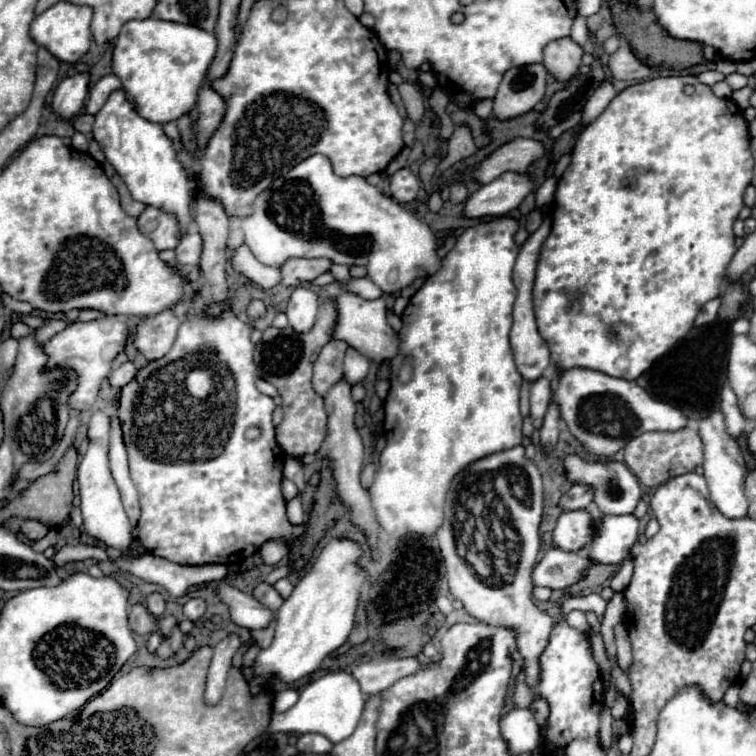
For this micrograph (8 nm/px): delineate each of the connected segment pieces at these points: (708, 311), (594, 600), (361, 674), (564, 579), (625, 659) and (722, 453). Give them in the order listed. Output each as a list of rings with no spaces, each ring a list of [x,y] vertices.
[[[720,297],[708,301],[708,303],[702,307],[702,311],[698,313],[698,317],[696,317],[696,325],[700,327],[700,325],[708,325],[708,323],[712,323],[712,321],[716,319],[718,307],[720,307]]]
[[[592,593],[592,595],[586,595],[586,597],[568,597],[564,603],[560,603],[560,613],[566,615],[570,613],[572,609],[580,609],[580,611],[594,611],[596,615],[602,615],[606,611],[606,601],[598,595],[598,593]]]
[[[382,657],[360,663],[350,669],[350,675],[360,683],[364,695],[374,695],[388,689],[400,677],[406,677],[418,671],[424,663],[416,661],[416,657],[396,659],[396,657]]]
[[[548,549],[540,563],[532,571],[534,585],[550,589],[566,589],[576,583],[588,569],[590,559],[578,553],[566,553],[562,549]]]
[[[620,623],[614,627],[616,633],[616,649],[618,649],[618,665],[622,667],[624,673],[630,671],[632,667],[632,647],[630,647],[630,639],[628,639],[628,631],[626,627]]]
[[[716,409],[710,417],[700,421],[700,435],[704,441],[704,477],[708,481],[710,501],[716,509],[728,519],[742,519],[748,515],[748,499],[744,495],[744,479],[746,479],[746,465],[740,453],[738,443],[726,433],[724,429],[724,415]]]

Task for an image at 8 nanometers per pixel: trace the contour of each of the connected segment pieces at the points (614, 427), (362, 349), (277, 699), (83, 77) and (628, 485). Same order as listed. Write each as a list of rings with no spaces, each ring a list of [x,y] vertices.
[[[584,367],[560,371],[552,399],[556,401],[560,417],[566,421],[570,433],[590,451],[592,457],[608,457],[646,431],[676,431],[688,423],[680,409],[674,409],[664,401],[654,401],[634,381],[616,379]]]
[[[342,291],[338,297],[334,297],[334,305],[338,311],[336,327],[332,329],[332,339],[346,341],[350,347],[354,347],[364,357],[380,363],[384,359],[392,359],[398,351],[398,335],[392,331],[392,327],[386,323],[386,303],[384,299],[362,299],[356,293]]]
[[[284,689],[284,691],[278,691],[278,693],[274,695],[274,711],[276,711],[276,713],[286,711],[286,709],[290,709],[290,705],[294,705],[294,701],[298,701],[296,689]]]
[[[80,73],[78,77],[66,77],[54,91],[52,113],[58,119],[66,121],[80,115],[86,95],[88,95],[88,73]]]
[[[570,453],[564,457],[564,471],[566,479],[576,485],[586,485],[594,491],[594,503],[598,505],[600,513],[604,515],[626,515],[636,509],[640,501],[640,483],[638,477],[620,461],[588,461],[582,459],[578,453]]]

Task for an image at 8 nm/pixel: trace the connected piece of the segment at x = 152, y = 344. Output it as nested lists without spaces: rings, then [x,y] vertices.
[[[164,309],[158,315],[142,317],[136,323],[136,335],[132,339],[132,345],[148,359],[160,359],[164,357],[174,341],[172,333],[172,311]]]

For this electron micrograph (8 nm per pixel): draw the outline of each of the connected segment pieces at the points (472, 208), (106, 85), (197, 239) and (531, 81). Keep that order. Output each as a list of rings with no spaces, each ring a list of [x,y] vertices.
[[[502,173],[488,185],[482,185],[464,203],[464,217],[484,219],[502,217],[516,209],[522,199],[532,191],[532,181],[524,173]]]
[[[106,75],[106,77],[102,77],[102,79],[92,87],[92,91],[90,91],[90,95],[88,95],[86,113],[90,113],[90,115],[98,113],[100,107],[102,107],[102,105],[106,103],[106,99],[110,97],[110,93],[116,91],[116,89],[120,89],[120,81],[118,81],[118,77],[114,77],[114,75]]]
[[[186,233],[176,247],[176,259],[180,265],[196,265],[200,261],[200,253],[202,237],[198,233]]]
[[[526,65],[506,71],[494,97],[492,115],[498,121],[506,121],[534,109],[544,97],[546,77],[544,65]]]

